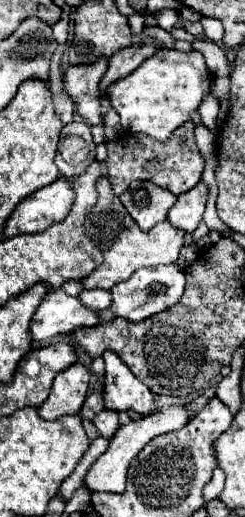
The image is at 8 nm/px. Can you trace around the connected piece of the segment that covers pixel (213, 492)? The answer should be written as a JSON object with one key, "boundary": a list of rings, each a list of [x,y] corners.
{"boundary":[[[215,467],[211,481],[209,481],[209,483],[205,485],[205,489],[203,489],[203,497],[205,497],[205,501],[217,499],[217,497],[221,495],[221,491],[223,491],[223,483],[225,483],[225,477],[223,477],[223,469]]]}

